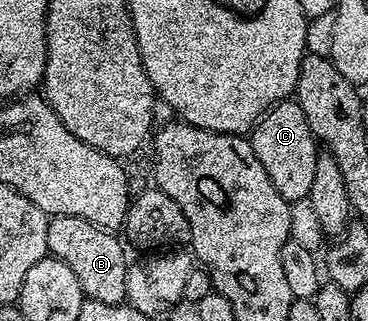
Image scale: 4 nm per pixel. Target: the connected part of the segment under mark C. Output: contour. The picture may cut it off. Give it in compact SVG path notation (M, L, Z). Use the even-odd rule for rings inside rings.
M297 100L279 101L271 107L254 126L248 140L256 151L256 159L264 163L264 171L268 171L268 179L272 179L276 191L280 191L280 195L284 195L284 199L291 203L305 202L309 198L312 179L316 175L320 145Z

